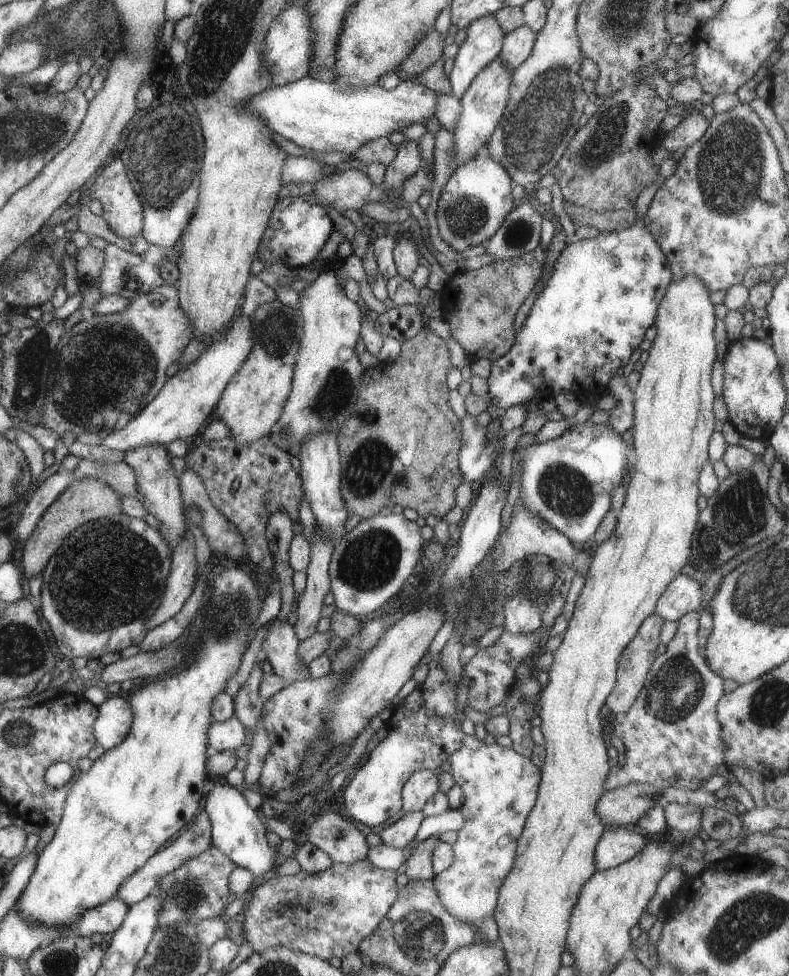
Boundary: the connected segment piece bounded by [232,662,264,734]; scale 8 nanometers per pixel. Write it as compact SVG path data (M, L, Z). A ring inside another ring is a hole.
M254 662L249 676L243 682L243 686L238 688L237 694L232 698L237 722L241 722L242 726L245 726L251 734L255 730L255 722L259 718L264 703L264 699L257 694L257 688L259 688L263 674L263 671L259 668L259 662Z

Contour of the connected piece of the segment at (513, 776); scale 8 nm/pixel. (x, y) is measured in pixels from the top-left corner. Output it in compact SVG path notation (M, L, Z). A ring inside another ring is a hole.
M496 743L483 746L477 750L459 747L447 758L445 765L440 769L449 772L463 794L463 802L458 811L463 818L463 826L457 831L457 838L452 844L453 862L443 872L432 876L432 886L439 896L441 906L449 916L460 922L482 923L485 919L492 919L499 886L503 884L507 872L513 866L515 848L519 834L523 830L526 816L535 804L536 792L540 782L540 769L531 763L528 758L519 756L511 747L498 746Z

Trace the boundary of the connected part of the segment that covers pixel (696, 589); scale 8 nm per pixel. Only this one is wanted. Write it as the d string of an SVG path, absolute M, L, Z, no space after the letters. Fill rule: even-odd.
M680 573L667 584L663 594L657 599L655 614L663 620L677 621L687 612L699 611L703 594L701 587L702 582L698 578Z

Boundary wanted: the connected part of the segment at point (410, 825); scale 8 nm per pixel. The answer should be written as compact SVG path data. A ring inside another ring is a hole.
M421 811L405 813L396 822L378 832L381 843L388 844L391 848L407 847L424 817Z

